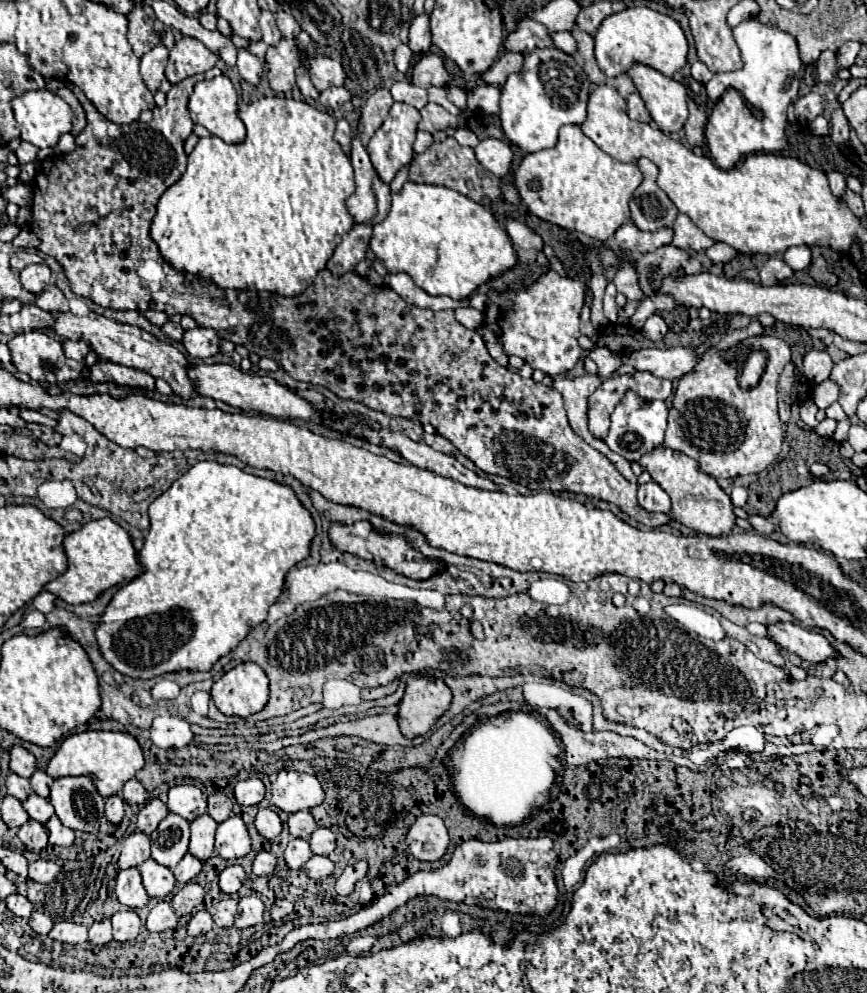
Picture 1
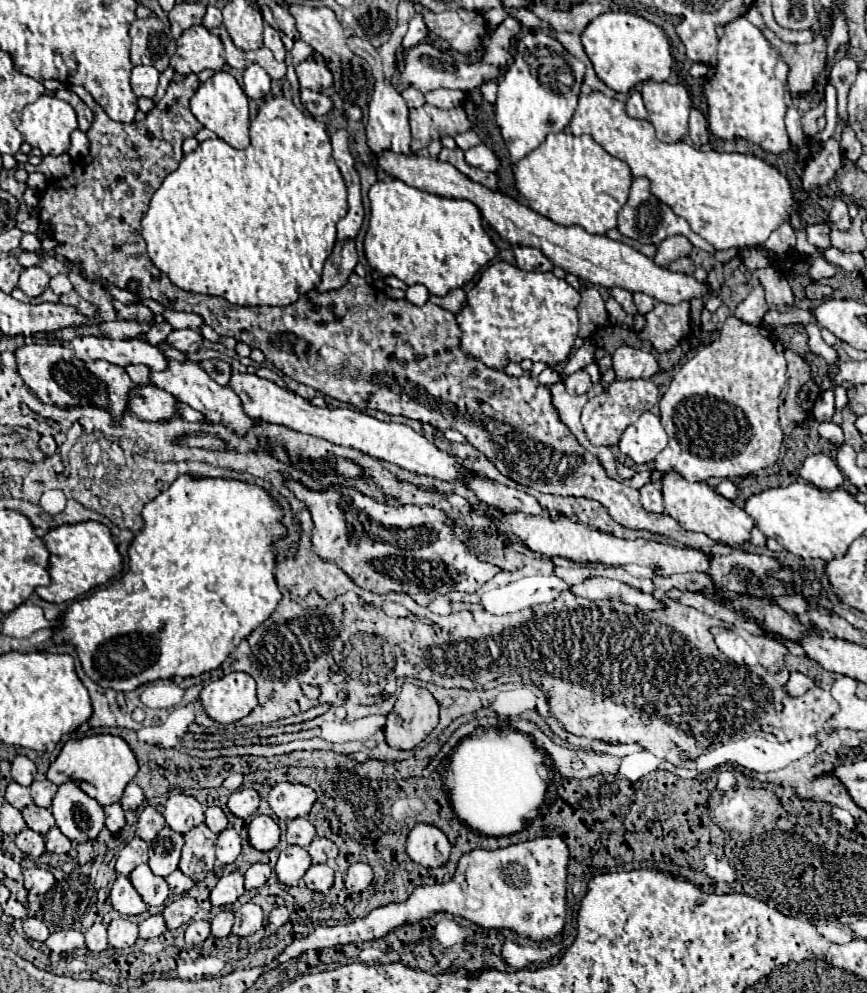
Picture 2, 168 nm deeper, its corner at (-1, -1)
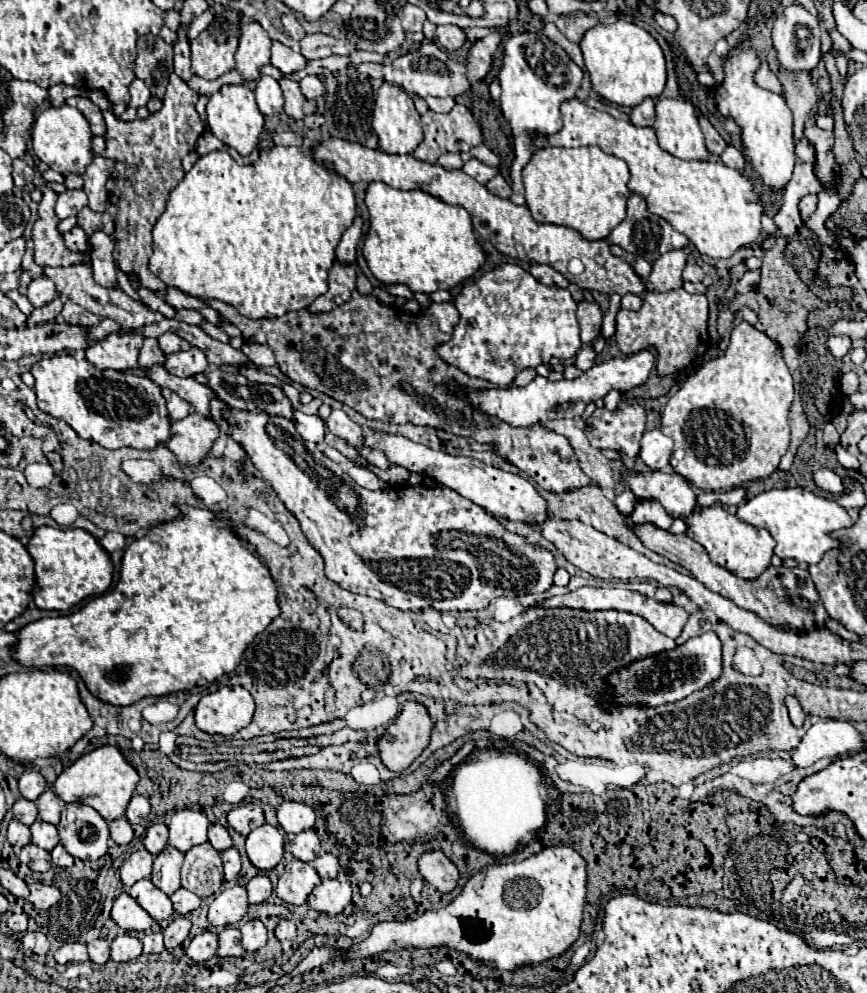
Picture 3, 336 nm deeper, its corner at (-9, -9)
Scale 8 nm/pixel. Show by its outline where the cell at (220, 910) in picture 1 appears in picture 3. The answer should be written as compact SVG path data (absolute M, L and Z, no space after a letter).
M225 926L223 930L219 930L219 948L217 948L217 956L221 958L233 958L233 956L241 956L243 948L239 942L239 930L235 926Z

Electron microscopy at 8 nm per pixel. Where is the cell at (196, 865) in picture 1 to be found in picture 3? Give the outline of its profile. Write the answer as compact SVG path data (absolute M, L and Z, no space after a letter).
M179 888L173 896L171 896L171 902L173 902L173 910L181 916L187 916L189 912L197 910L199 904L201 904L201 898L195 896L193 892L185 890L185 888Z

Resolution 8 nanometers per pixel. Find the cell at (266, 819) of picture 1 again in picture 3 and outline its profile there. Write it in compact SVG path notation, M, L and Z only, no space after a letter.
M263 824L249 832L245 840L247 858L259 870L271 870L283 860L283 836L271 824Z

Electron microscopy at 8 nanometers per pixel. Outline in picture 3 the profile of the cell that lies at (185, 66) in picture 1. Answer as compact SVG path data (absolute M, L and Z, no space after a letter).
M231 8L215 14L215 20L195 40L191 40L193 74L215 80L235 68L235 50L239 44L241 16Z

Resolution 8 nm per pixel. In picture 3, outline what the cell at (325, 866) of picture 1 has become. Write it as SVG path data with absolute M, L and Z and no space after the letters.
M323 880L309 896L309 906L329 916L341 914L351 904L351 886L341 880Z

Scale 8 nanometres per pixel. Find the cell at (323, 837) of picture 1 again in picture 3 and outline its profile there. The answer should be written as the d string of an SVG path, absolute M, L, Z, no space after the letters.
M321 854L317 860L311 862L311 866L317 870L317 874L321 876L321 880L337 878L339 860L337 860L337 856L333 856L333 854Z

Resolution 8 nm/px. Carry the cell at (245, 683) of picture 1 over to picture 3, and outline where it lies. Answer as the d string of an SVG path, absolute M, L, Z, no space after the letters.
M223 686L195 706L195 724L207 734L231 736L245 728L255 712L251 694L243 686Z

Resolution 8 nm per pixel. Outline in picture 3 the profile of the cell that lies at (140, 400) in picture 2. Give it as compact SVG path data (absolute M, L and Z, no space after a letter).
M191 412L185 420L171 422L171 432L173 436L165 446L187 466L199 466L221 434L213 420L195 412Z

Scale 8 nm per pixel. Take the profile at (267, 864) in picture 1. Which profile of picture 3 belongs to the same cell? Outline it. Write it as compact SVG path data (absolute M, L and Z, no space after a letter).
M263 874L255 876L249 884L247 884L247 894L249 894L249 904L261 904L263 900L267 900L273 892L271 880Z

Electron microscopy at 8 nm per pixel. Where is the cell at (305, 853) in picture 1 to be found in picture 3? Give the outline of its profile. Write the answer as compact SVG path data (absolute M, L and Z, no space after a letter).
M291 860L285 864L283 874L279 876L279 882L275 886L277 896L287 904L305 904L311 890L321 884L321 878L317 876L315 868L301 860Z

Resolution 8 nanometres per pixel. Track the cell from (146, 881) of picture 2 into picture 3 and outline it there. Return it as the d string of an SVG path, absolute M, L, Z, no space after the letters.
M149 878L135 882L127 894L153 918L153 920L167 920L173 916L173 906L169 896L165 896L159 888L153 886Z

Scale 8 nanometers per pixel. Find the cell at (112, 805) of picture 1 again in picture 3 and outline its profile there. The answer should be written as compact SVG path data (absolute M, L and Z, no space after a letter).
M125 818L109 822L109 830L111 830L111 838L113 838L115 844L123 844L125 846L125 844L129 844L133 840L133 828Z

